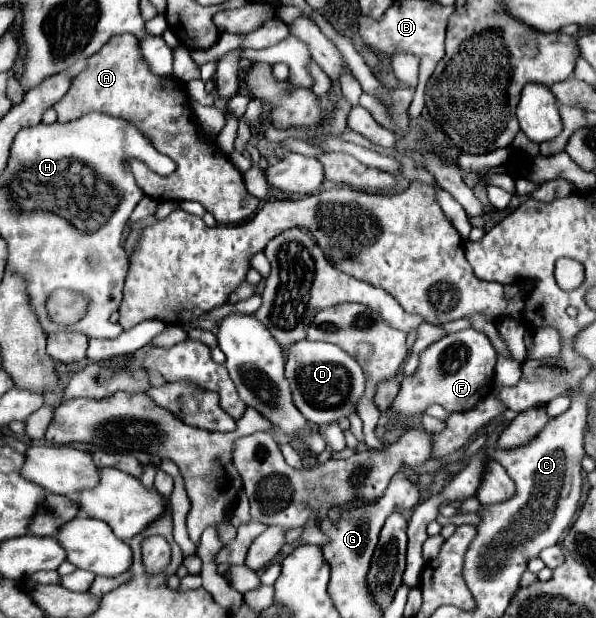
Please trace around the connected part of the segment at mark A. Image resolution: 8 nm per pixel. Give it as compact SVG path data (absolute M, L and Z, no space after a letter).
M132 34L114 36L98 54L92 54L86 68L74 78L62 102L54 104L54 110L58 112L58 122L72 122L90 112L104 112L132 122L160 154L166 154L176 162L176 170L166 178L152 172L140 160L128 162L138 188L158 202L196 200L212 212L220 224L238 224L252 218L258 210L260 200L244 188L242 172L230 162L228 156L220 152L216 142L206 144L200 138L200 126L190 108L186 88L174 76L152 74L142 58L138 38Z

